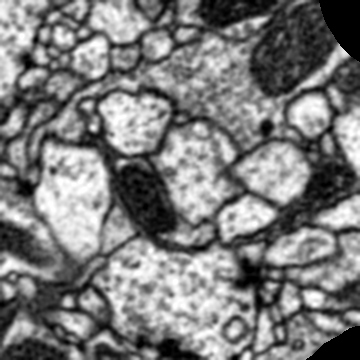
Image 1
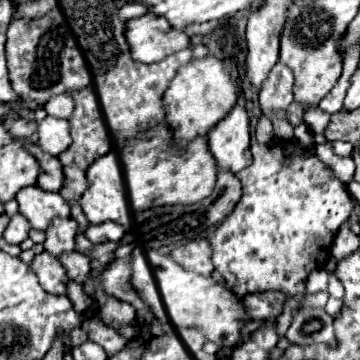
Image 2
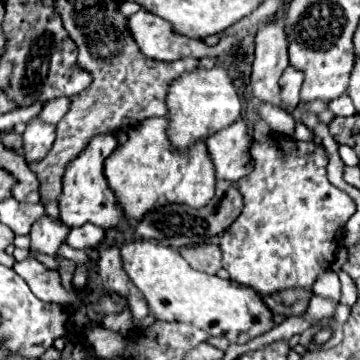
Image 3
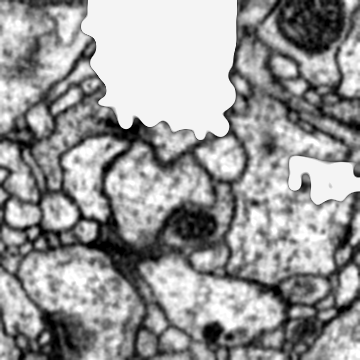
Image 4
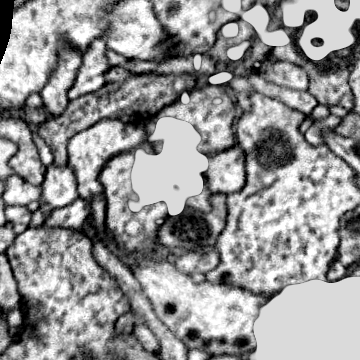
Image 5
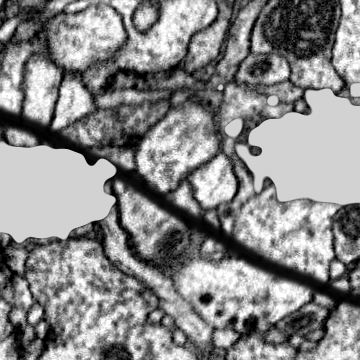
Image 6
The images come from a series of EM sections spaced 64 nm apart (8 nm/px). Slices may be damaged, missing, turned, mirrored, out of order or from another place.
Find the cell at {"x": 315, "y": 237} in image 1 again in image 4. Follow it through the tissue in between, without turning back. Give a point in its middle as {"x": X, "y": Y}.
{"x": 282, "y": 67}

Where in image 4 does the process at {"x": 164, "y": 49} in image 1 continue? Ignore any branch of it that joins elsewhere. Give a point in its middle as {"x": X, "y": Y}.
{"x": 42, "y": 125}

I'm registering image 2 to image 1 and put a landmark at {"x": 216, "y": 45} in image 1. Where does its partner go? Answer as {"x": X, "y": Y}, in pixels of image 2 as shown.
{"x": 78, "y": 92}

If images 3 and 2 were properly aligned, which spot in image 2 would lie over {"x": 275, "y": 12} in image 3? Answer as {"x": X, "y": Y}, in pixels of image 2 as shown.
{"x": 264, "y": 6}

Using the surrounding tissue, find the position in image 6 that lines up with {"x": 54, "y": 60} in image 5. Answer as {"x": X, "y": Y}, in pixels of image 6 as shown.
{"x": 31, "y": 98}

